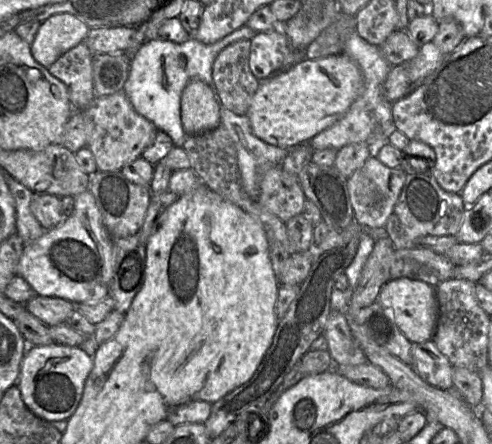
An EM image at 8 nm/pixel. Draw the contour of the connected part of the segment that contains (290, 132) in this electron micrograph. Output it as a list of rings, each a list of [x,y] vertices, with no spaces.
[[[345,53],[317,60],[302,59],[261,81],[247,117],[258,138],[273,146],[294,149],[335,124],[357,99],[362,88],[362,72]]]

